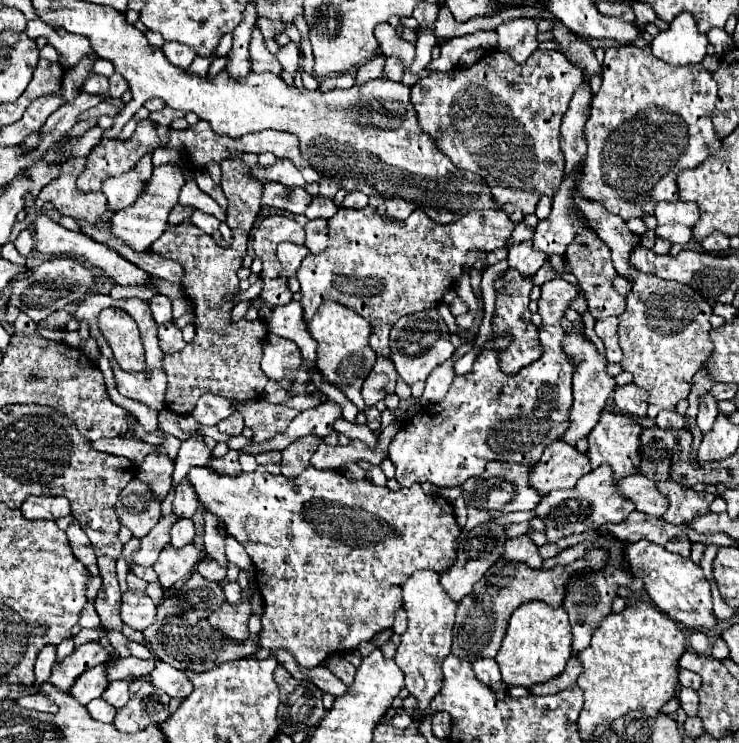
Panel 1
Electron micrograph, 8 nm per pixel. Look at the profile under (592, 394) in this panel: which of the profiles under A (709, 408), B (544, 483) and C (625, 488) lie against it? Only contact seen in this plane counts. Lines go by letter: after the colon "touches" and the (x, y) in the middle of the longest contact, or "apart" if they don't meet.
A: apart
B: touches (566, 442)
C: apart

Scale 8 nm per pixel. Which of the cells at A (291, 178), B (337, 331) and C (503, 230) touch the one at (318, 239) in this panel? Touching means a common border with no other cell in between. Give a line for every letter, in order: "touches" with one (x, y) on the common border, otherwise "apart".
A: apart
B: apart
C: touches (327, 240)

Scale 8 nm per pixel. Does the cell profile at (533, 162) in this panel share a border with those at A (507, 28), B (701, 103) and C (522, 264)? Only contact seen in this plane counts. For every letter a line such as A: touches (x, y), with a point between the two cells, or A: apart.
A: touches (513, 59)
B: touches (558, 187)
C: apart

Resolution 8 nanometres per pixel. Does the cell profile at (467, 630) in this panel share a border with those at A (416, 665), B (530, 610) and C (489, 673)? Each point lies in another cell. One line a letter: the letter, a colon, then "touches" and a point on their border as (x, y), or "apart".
A: touches (454, 621)
B: touches (514, 610)
C: touches (484, 657)

